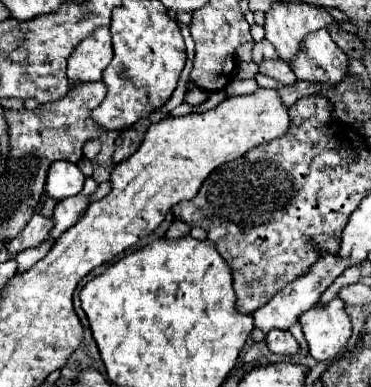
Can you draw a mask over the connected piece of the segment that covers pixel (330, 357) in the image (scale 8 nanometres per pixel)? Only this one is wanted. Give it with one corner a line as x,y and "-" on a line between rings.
339,297
327,307
313,307
309,313
303,313
301,327
309,343
309,353
319,363
333,363
339,359
351,337
351,321

